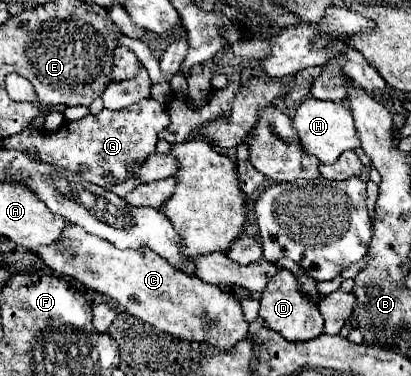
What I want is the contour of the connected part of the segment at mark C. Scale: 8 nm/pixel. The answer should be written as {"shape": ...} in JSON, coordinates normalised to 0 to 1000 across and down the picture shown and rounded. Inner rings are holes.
{"shape":[[[163,598],[144,630],[144,657],[95,657],[90,678],[124,721],[168,731],[197,747],[212,769],[265,785],[324,843],[338,843],[387,880],[416,886],[436,902],[504,907],[538,934],[562,934],[577,907],[601,896],[606,859],[591,848],[582,801],[567,785],[484,747],[474,731],[431,721],[372,668],[294,668],[275,646],[217,625],[187,598]],[[499,827],[504,859],[518,864],[494,864]]]}

